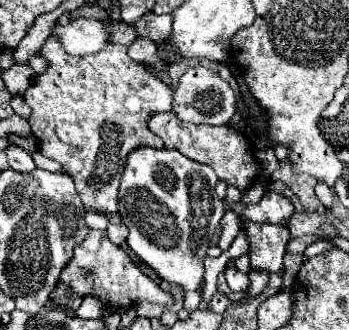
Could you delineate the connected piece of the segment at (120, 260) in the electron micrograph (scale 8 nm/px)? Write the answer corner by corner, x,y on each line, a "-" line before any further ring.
90,229
86,239
74,247
74,257
68,261
68,265
60,273
58,283
68,285
82,299
84,297
100,299
106,307
110,305
108,293
122,293
130,301
130,305
148,301
148,303
156,303
162,307
170,307
174,303
172,293
164,291
156,281
152,281
148,275
144,275
140,271
140,267
130,259
130,255
122,247
114,245
108,239
106,231
98,231
98,229

